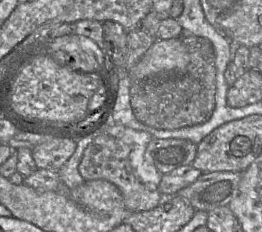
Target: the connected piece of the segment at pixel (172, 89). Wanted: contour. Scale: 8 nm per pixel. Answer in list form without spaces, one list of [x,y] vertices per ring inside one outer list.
[[[184,33],[179,38],[190,54],[186,73],[160,79],[133,80],[130,87],[130,104],[135,117],[156,129],[174,130],[205,123],[215,109],[217,78],[213,44],[207,38]]]

